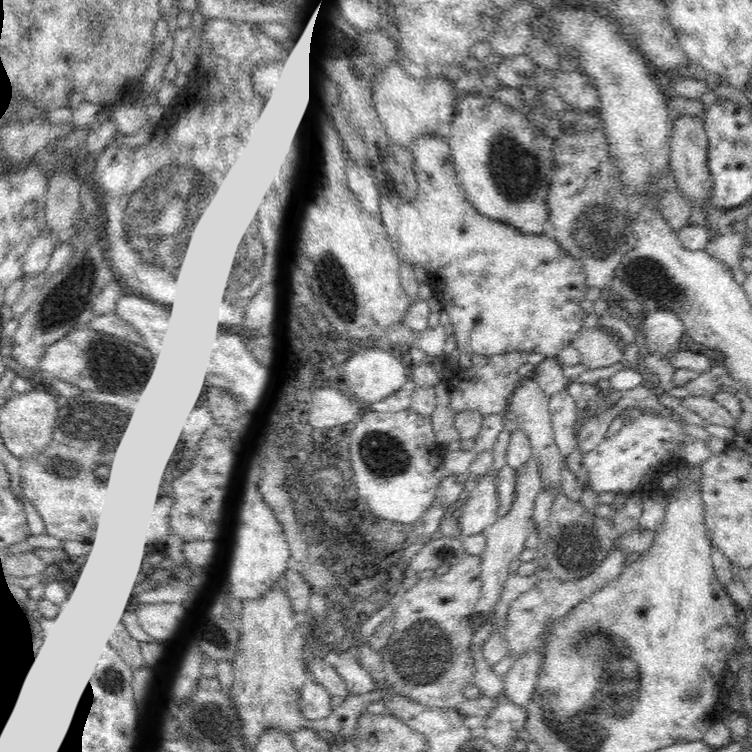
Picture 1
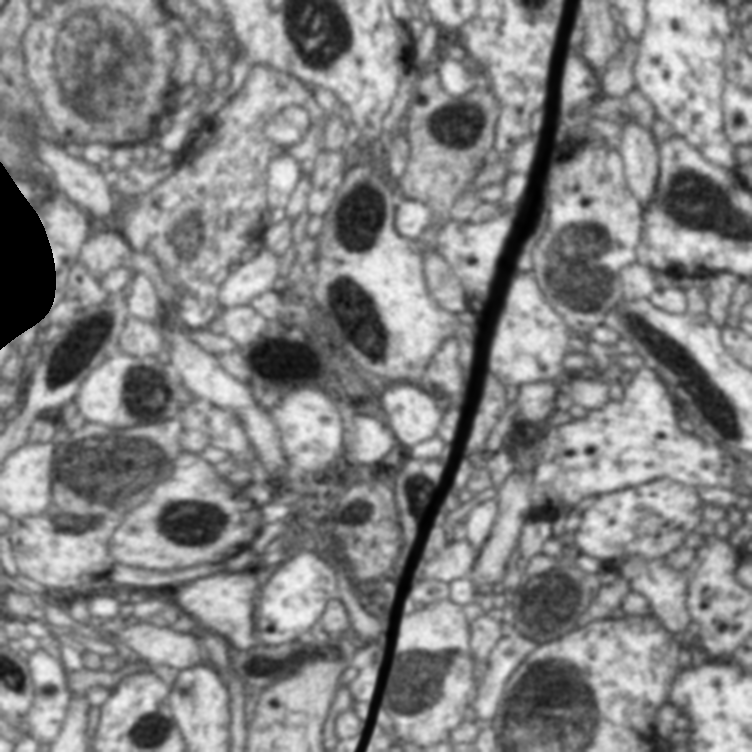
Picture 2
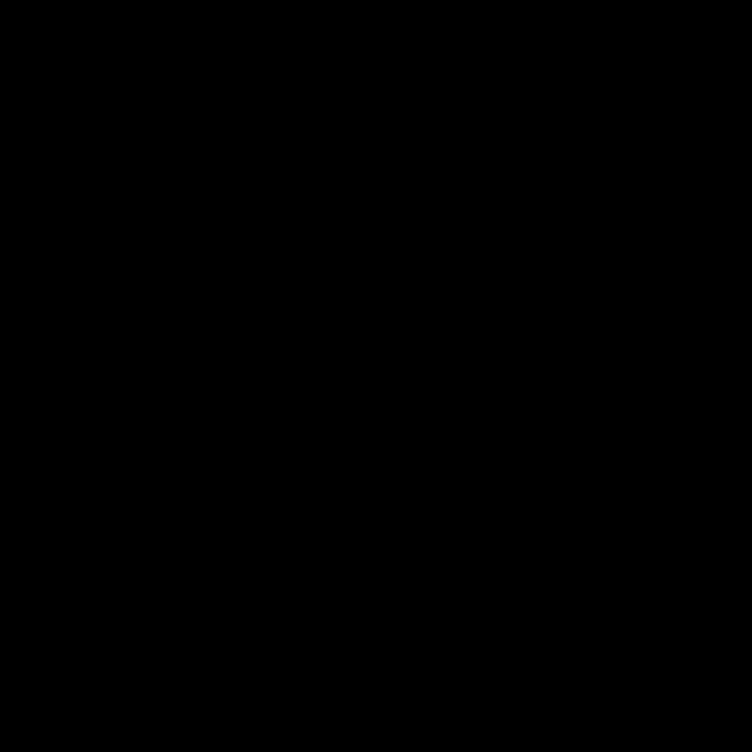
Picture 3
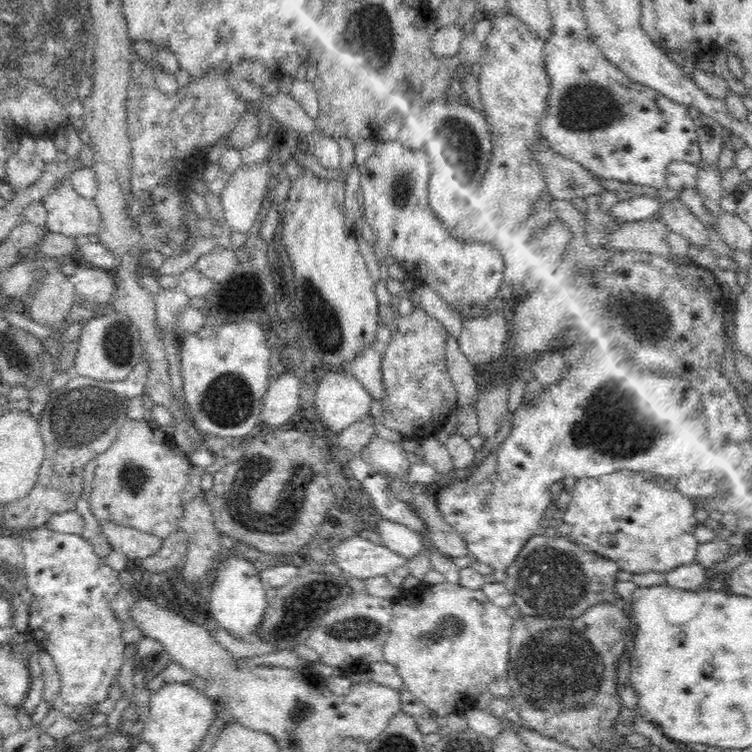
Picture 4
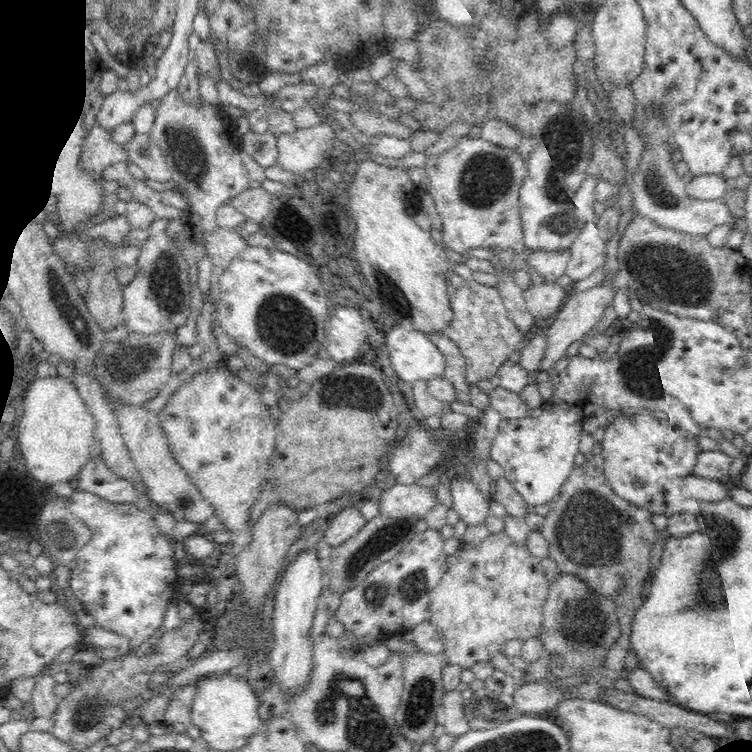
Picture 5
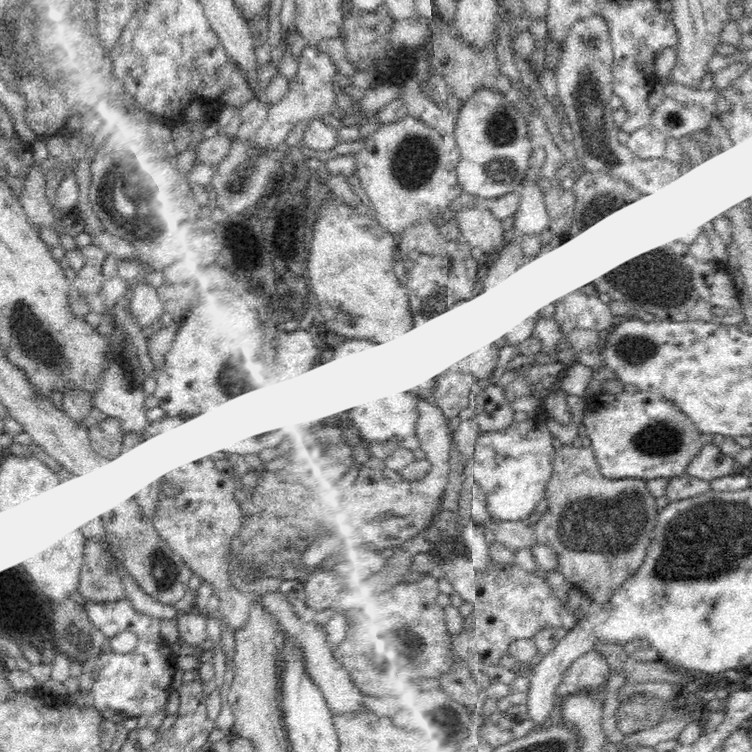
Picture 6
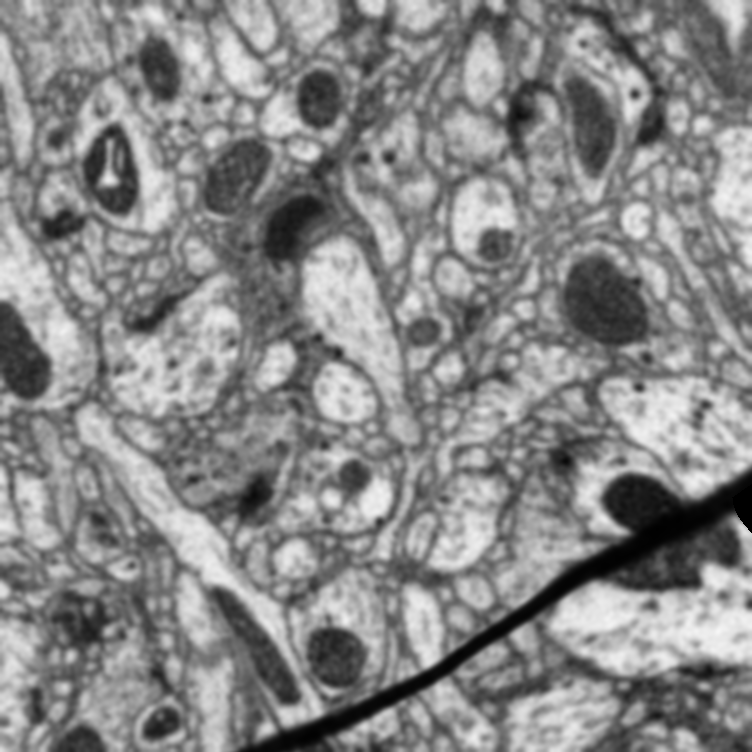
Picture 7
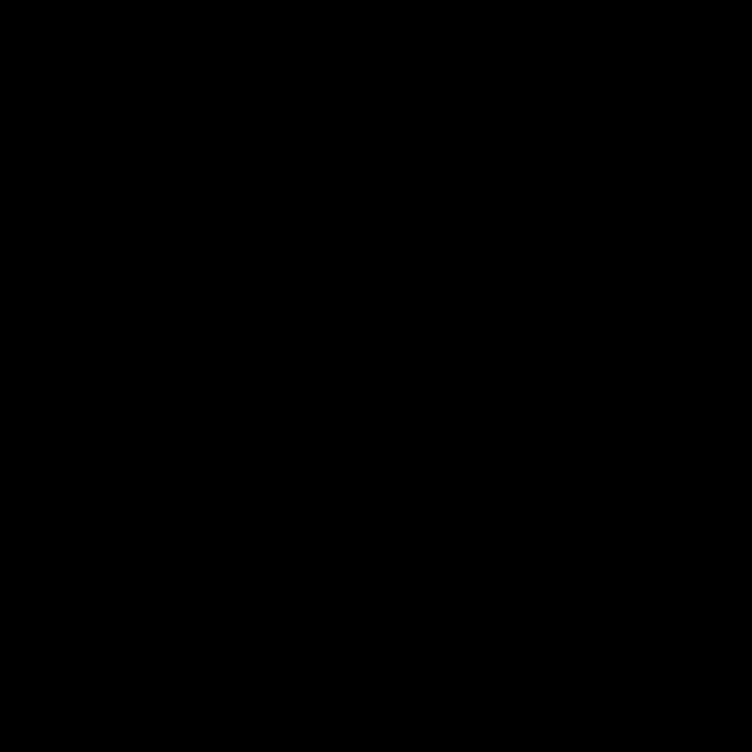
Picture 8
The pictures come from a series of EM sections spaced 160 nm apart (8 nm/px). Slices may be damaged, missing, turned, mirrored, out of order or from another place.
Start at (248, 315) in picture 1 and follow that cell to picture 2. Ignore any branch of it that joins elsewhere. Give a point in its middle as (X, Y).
(251, 280)

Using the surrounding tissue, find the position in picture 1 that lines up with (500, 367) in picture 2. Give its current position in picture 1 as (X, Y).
(514, 336)

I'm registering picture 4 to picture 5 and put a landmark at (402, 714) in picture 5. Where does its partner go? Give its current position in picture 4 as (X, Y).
(380, 745)

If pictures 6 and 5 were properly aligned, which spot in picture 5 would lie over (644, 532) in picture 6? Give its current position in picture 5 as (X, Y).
(647, 558)

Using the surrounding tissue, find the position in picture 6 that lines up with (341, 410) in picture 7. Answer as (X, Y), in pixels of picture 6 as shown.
(382, 434)

